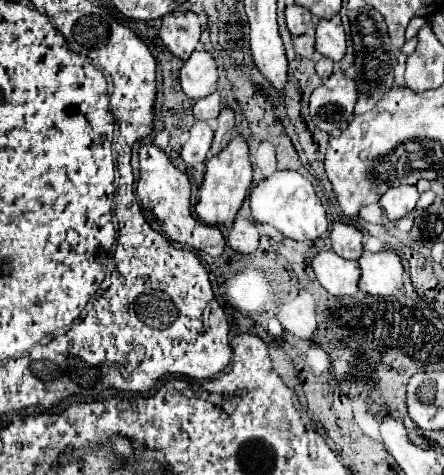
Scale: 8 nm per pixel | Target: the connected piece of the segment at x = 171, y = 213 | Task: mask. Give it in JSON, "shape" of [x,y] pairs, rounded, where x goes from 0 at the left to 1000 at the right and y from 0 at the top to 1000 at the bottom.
{"shape":[[[318,303],[313,312],[313,341],[318,341],[318,366],[313,366],[313,387],[309,387],[309,413],[322,434],[322,442],[354,463],[363,476],[363,488],[390,505],[403,509],[408,518],[435,522],[435,526],[457,526],[475,539],[498,539],[507,522],[507,505],[493,480],[475,480],[430,455],[426,442],[426,413],[430,413],[430,383],[426,371],[390,349],[381,328],[349,303]]]}

